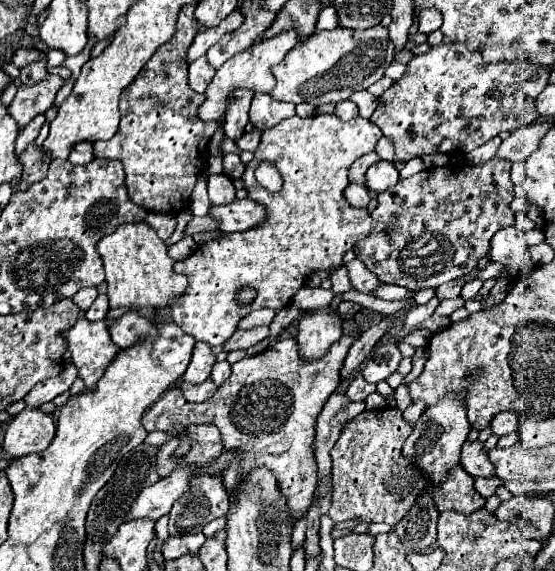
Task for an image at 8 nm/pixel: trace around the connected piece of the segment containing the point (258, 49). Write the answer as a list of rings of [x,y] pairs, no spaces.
[[[290,29],[290,31],[282,31],[274,37],[264,37],[264,39],[258,39],[254,41],[250,47],[246,47],[244,51],[240,51],[238,55],[234,55],[224,67],[220,67],[216,71],[216,77],[212,79],[210,87],[206,89],[206,101],[200,105],[200,119],[204,121],[216,121],[218,125],[224,121],[224,113],[226,113],[226,107],[228,107],[228,99],[230,99],[230,93],[232,89],[240,89],[240,87],[248,87],[252,89],[254,93],[268,93],[272,87],[274,87],[274,75],[270,73],[270,69],[274,65],[278,65],[284,55],[296,47],[300,43],[298,39],[298,31]]]

